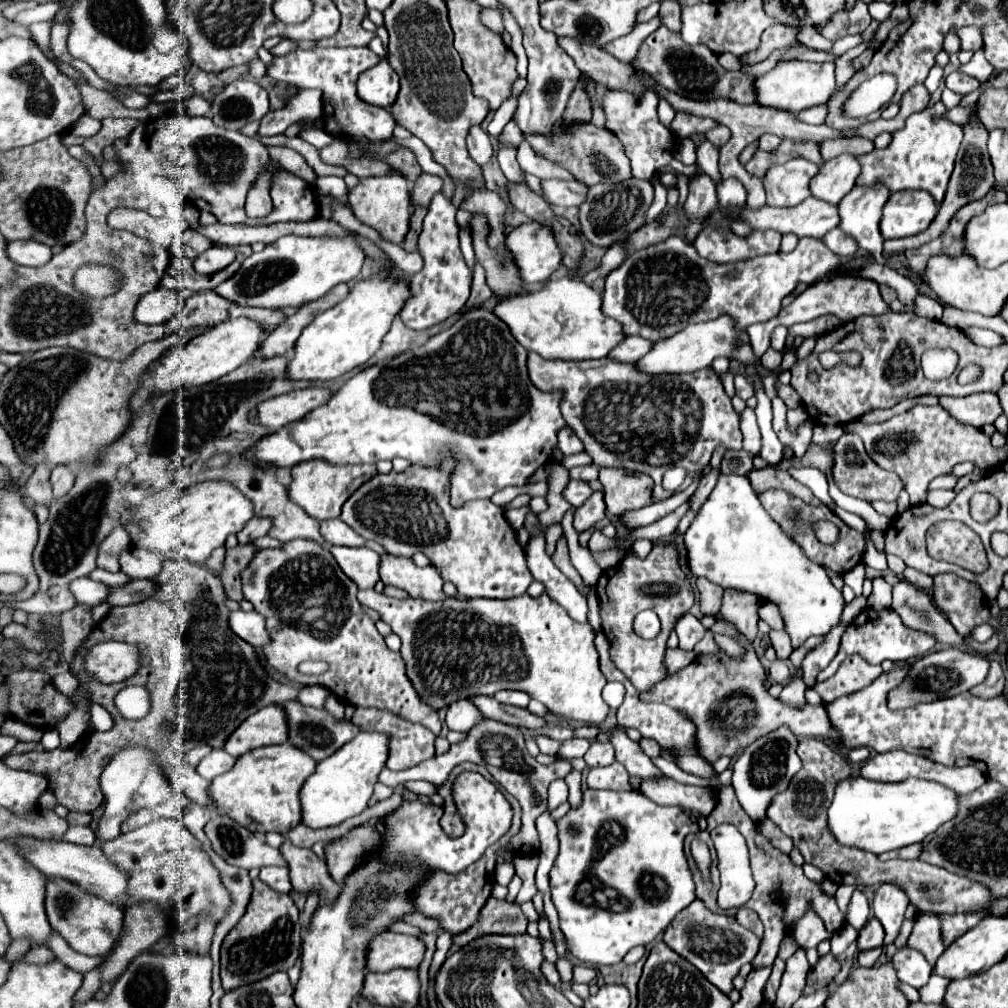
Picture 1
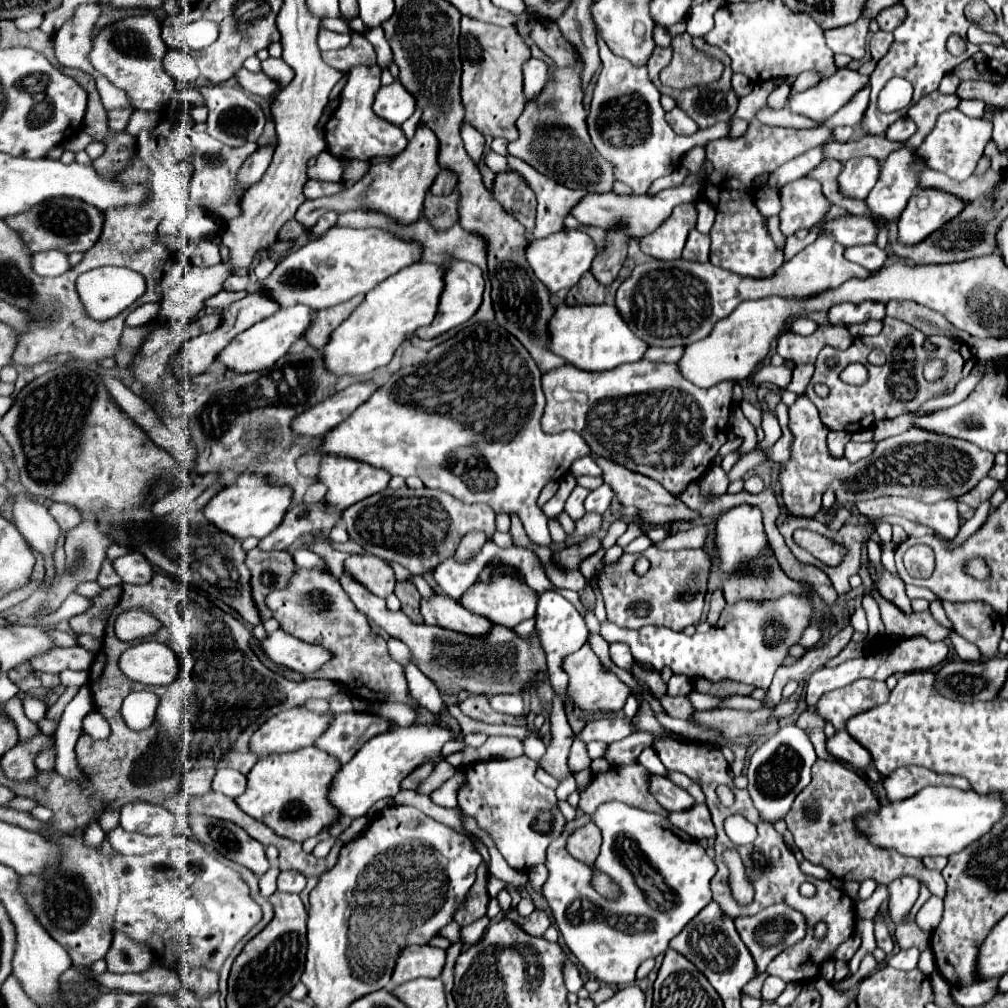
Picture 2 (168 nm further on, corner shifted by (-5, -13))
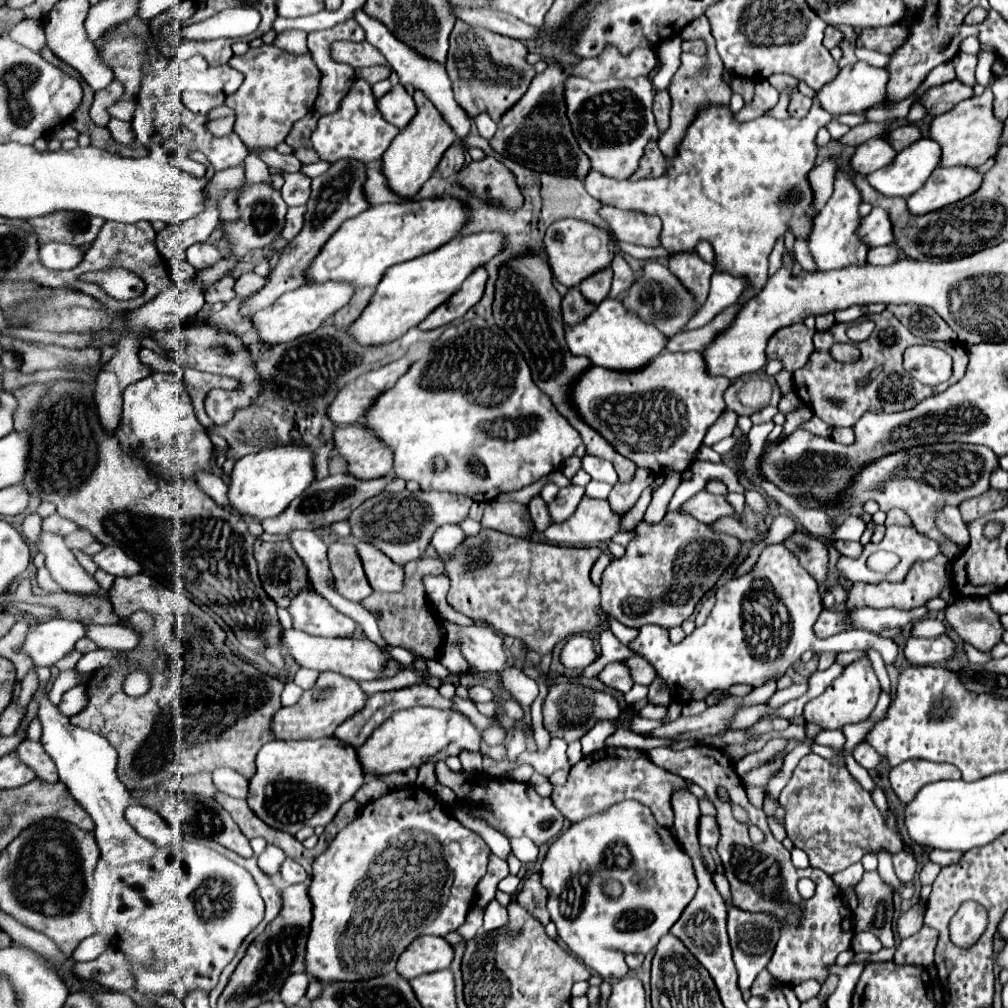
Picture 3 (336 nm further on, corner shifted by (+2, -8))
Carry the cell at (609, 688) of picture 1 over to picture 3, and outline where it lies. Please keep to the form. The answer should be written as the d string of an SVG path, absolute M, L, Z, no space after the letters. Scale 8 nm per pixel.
M634 684L634 686L632 686L632 690L630 690L628 694L624 694L624 698L626 698L626 702L628 702L628 704L632 704L632 702L636 702L636 700L646 698L646 694L648 694L648 686Z

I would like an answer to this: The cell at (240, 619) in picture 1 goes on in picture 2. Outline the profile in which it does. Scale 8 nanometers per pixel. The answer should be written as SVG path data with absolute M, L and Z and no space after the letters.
M277 629L259 639L259 649L277 665L297 673L311 673L331 659L331 653L319 645L307 645L297 637Z

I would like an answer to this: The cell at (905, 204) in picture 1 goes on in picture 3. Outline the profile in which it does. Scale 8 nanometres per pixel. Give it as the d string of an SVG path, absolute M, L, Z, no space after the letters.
M936 168L930 180L912 194L908 202L908 210L912 214L928 214L948 204L954 204L980 188L984 174L978 168Z

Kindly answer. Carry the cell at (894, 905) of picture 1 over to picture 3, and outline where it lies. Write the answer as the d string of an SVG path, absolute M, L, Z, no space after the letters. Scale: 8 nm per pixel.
M900 850L896 854L892 854L892 862L894 862L894 870L896 870L896 876L902 880L902 882L910 882L914 878L914 872L916 872L916 858L910 850Z

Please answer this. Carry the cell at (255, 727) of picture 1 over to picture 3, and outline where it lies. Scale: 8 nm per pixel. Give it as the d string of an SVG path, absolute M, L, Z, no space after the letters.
M322 672L312 690L304 690L294 706L280 708L272 718L272 730L278 740L314 740L332 736L340 722L364 708L368 696L362 692L356 680L348 680L336 672Z

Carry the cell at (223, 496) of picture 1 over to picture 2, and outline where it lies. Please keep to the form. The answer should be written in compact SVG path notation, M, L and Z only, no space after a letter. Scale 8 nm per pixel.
M243 473L243 475L239 475L239 481L221 489L217 495L213 495L205 503L201 513L219 531L223 531L239 541L245 541L247 537L263 539L265 535L269 535L281 523L289 505L291 505L291 489L267 485L267 481L261 475Z

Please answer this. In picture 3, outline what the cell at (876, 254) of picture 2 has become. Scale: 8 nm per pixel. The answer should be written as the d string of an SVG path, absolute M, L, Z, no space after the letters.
M896 244L878 246L868 252L868 264L874 264L874 266L888 266L888 264L894 264L898 258L900 258L900 248L896 248Z

